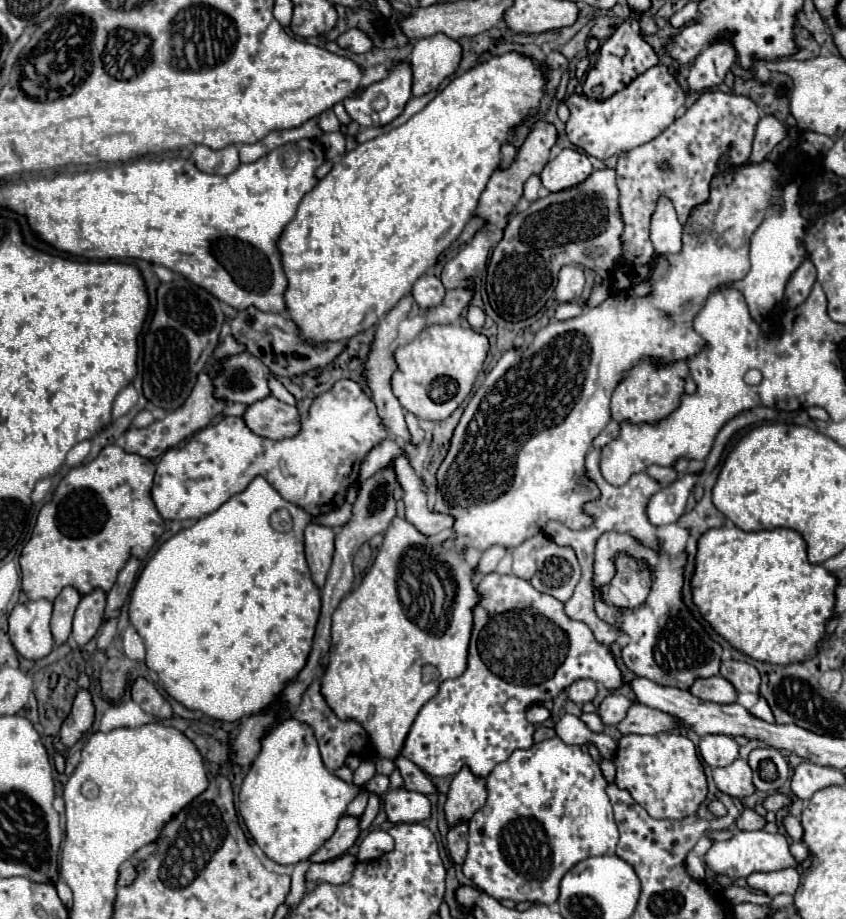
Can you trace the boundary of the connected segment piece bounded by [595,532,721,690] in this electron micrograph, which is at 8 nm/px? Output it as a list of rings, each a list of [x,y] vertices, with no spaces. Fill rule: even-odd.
[[[605,532],[597,540],[595,548],[595,610],[597,616],[617,628],[621,628],[629,636],[629,644],[623,648],[623,662],[637,674],[645,676],[663,686],[675,686],[687,690],[697,678],[709,678],[719,674],[721,666],[721,646],[713,642],[703,626],[693,618],[693,614],[685,608],[681,600],[681,586],[683,586],[683,566],[685,554],[679,554],[677,560],[669,560],[669,556],[659,550],[651,550],[631,538],[629,534]],[[617,554],[631,554],[639,560],[641,566],[649,568],[653,574],[653,586],[645,600],[635,610],[623,610],[617,606],[609,606],[601,600],[599,588],[607,584],[613,574],[615,566],[613,560]]]

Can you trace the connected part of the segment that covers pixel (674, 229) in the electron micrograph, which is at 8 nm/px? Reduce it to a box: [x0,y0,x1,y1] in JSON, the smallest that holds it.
[651,196,683,254]

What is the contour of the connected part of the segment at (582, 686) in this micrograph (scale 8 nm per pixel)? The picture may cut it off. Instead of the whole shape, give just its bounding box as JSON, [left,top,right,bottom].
[567,680,597,704]

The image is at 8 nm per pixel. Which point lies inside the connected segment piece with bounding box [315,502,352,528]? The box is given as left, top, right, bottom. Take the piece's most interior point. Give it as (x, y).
(338, 517)

